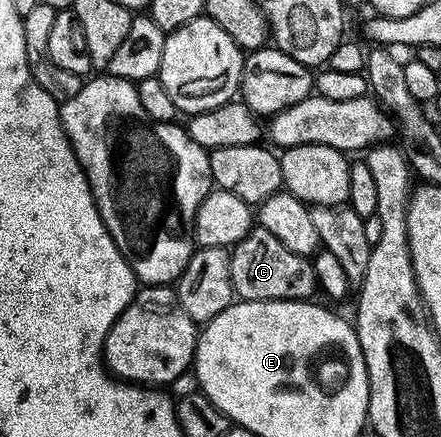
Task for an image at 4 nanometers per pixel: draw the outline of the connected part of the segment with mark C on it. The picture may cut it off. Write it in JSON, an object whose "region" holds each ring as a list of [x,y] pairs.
{"region":[[[256,225],[237,245],[230,247],[229,272],[236,295],[244,302],[301,302],[316,293],[315,267],[311,258],[289,252],[277,236]]]}

